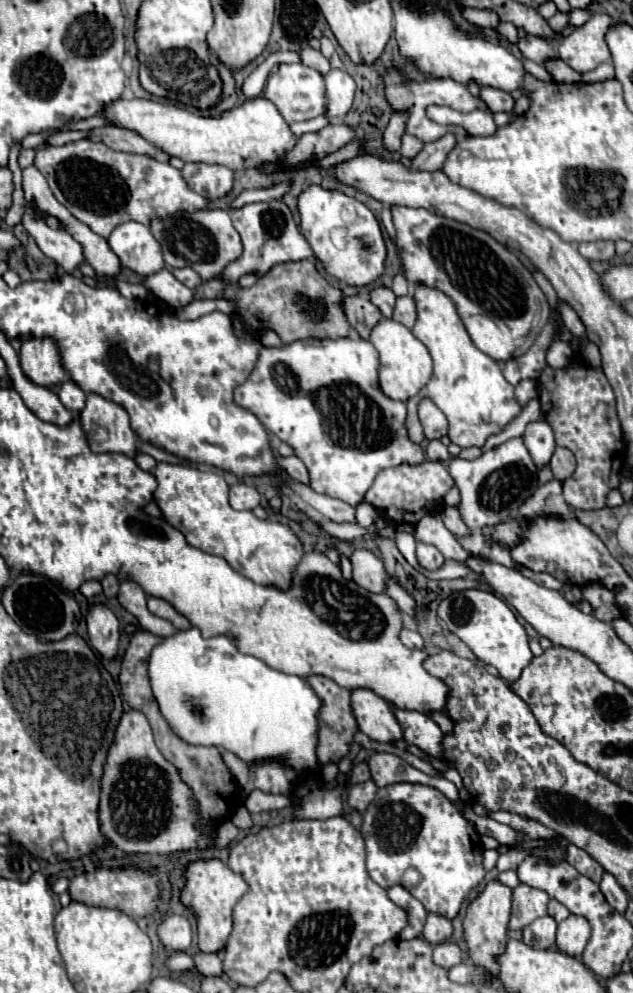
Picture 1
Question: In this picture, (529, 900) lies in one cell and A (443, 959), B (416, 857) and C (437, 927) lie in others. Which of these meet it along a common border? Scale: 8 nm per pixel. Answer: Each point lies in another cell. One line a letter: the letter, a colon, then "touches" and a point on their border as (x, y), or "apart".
A: apart
B: apart
C: apart

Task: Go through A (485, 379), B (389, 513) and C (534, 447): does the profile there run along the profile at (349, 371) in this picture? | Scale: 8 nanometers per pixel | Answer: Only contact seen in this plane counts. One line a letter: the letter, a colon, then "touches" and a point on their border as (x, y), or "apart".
A: touches (407, 428)
B: touches (390, 467)
C: apart

